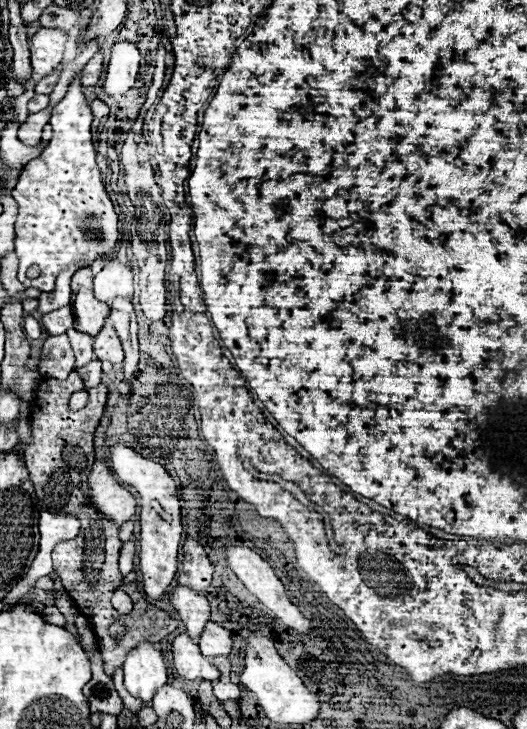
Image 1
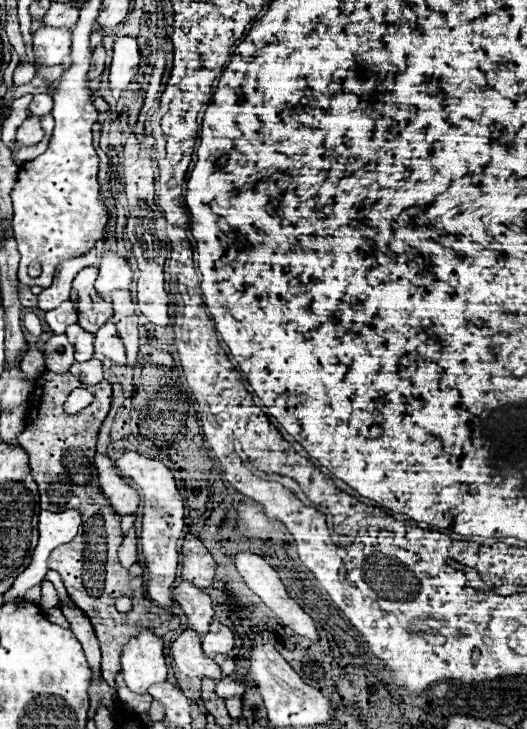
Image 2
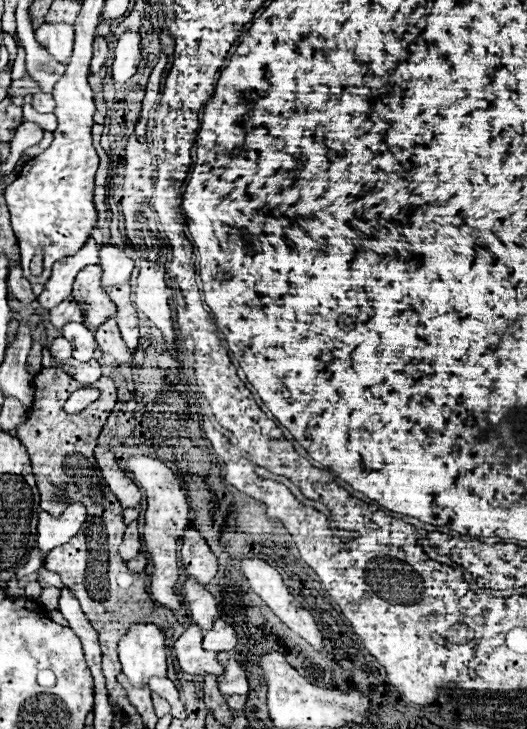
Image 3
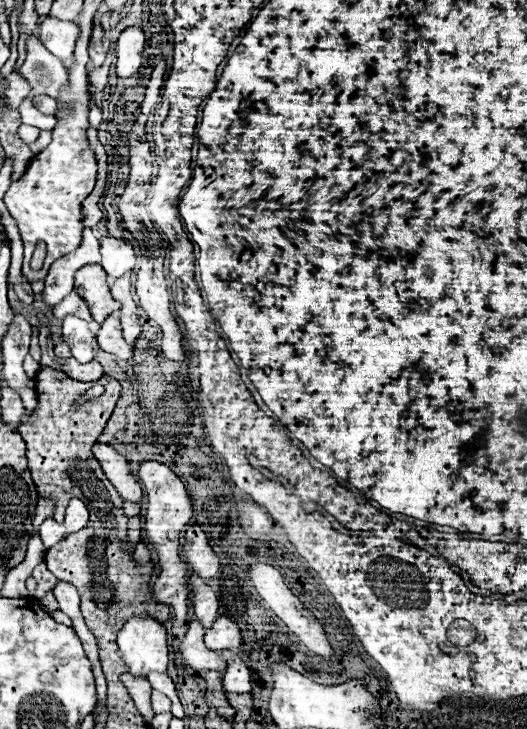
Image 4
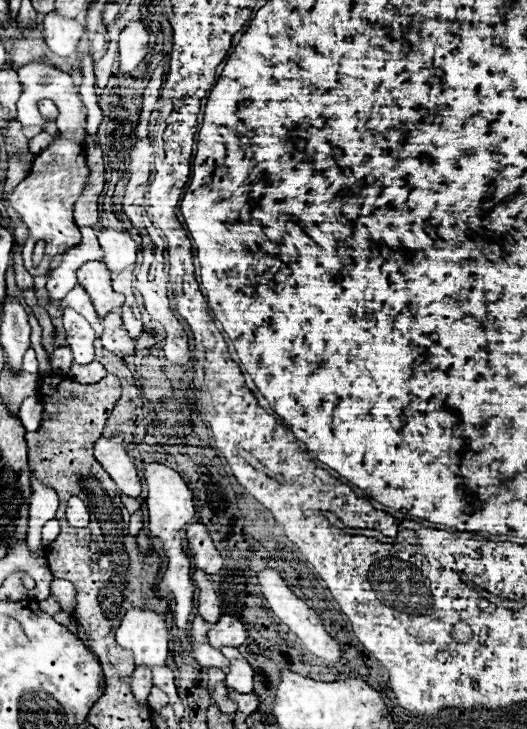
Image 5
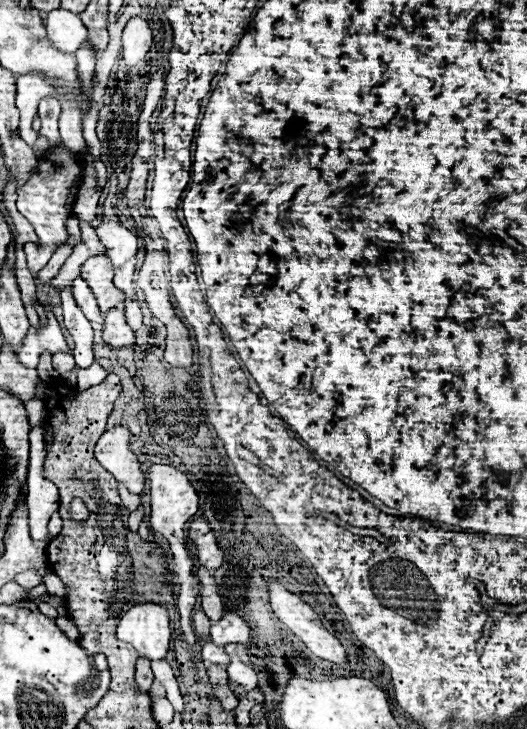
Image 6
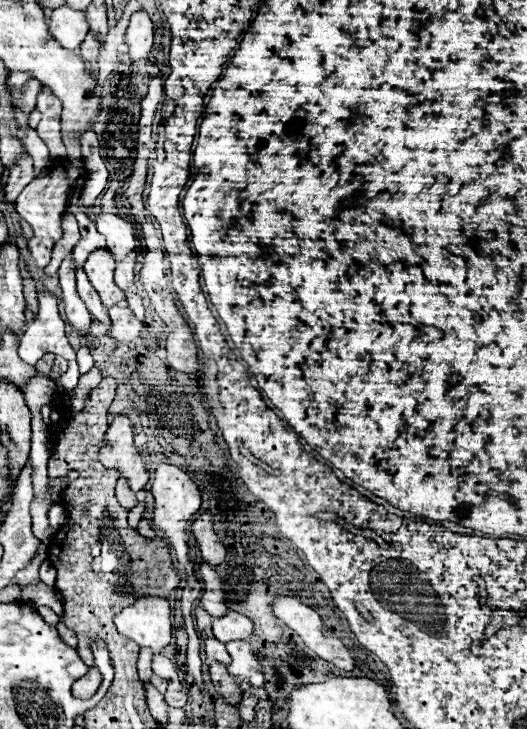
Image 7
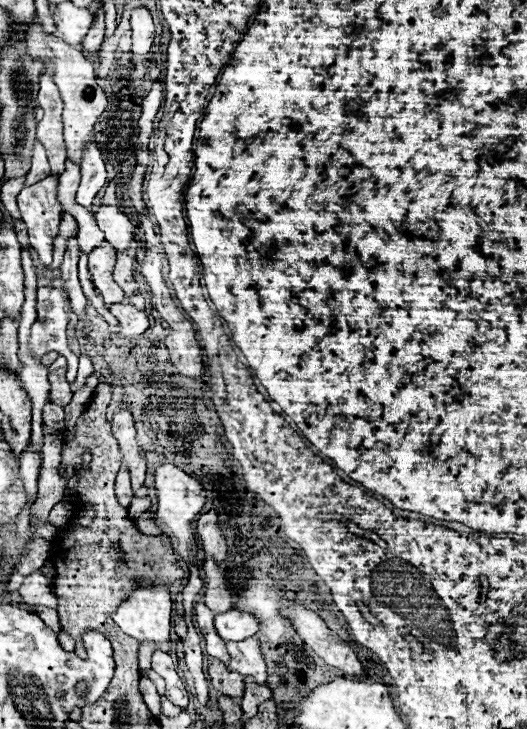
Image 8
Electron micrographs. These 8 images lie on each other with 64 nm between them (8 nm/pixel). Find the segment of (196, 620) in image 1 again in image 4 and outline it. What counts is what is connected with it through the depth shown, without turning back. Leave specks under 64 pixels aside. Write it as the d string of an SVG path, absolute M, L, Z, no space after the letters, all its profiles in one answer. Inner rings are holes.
M192 574L190 580L190 604L194 608L194 618L198 618L204 628L212 628L212 624L218 618L218 598L214 594L214 590L198 576Z

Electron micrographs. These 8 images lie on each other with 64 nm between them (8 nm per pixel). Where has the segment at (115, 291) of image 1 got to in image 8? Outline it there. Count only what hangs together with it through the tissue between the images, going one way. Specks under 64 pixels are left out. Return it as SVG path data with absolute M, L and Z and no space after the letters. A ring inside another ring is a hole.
M102 204L94 216L100 230L104 230L106 240L118 252L124 252L130 246L130 240L134 238L134 224L130 222L130 218L118 206L108 204Z

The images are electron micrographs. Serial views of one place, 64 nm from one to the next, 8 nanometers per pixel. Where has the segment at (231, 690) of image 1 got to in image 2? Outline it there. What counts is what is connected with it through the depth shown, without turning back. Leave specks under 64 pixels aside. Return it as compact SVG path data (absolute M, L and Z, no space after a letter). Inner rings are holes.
M222 676L220 682L216 684L216 694L220 698L230 698L230 696L242 696L246 690L246 686L242 682L234 682L228 676Z

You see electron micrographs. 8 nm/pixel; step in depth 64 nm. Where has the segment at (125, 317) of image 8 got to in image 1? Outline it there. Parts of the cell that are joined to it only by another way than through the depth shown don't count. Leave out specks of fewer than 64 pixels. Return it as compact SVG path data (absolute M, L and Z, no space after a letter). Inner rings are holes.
M104 324L104 328L94 336L94 354L98 360L108 360L118 366L124 362L124 350L112 324Z

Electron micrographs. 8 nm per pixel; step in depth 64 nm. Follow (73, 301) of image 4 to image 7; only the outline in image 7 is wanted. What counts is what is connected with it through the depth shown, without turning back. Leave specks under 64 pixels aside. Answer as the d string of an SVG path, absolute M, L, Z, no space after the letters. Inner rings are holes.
M80 266L80 268L76 270L76 284L78 284L78 292L80 292L80 296L84 298L84 302L86 302L88 310L90 310L90 314L92 314L94 318L98 318L102 324L108 324L108 322L110 322L108 312L104 310L98 292L92 288L92 284L90 284L86 272L84 272L84 266Z

